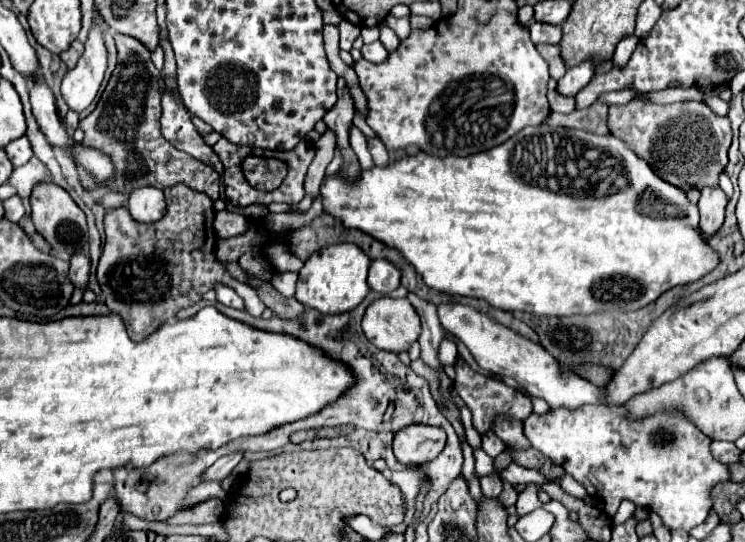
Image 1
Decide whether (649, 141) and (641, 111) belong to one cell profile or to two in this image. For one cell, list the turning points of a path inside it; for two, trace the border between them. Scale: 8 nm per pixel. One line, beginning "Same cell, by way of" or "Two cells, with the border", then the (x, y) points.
Same cell, by way of (652, 123)

